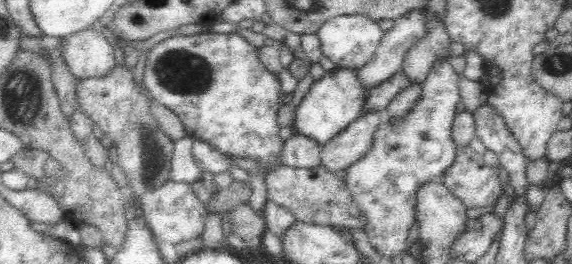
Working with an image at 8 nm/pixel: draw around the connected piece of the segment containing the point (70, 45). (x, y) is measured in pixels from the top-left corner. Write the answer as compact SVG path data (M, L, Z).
M96 28L70 35L62 39L61 45L61 58L79 79L102 77L117 65L111 39L99 35Z

